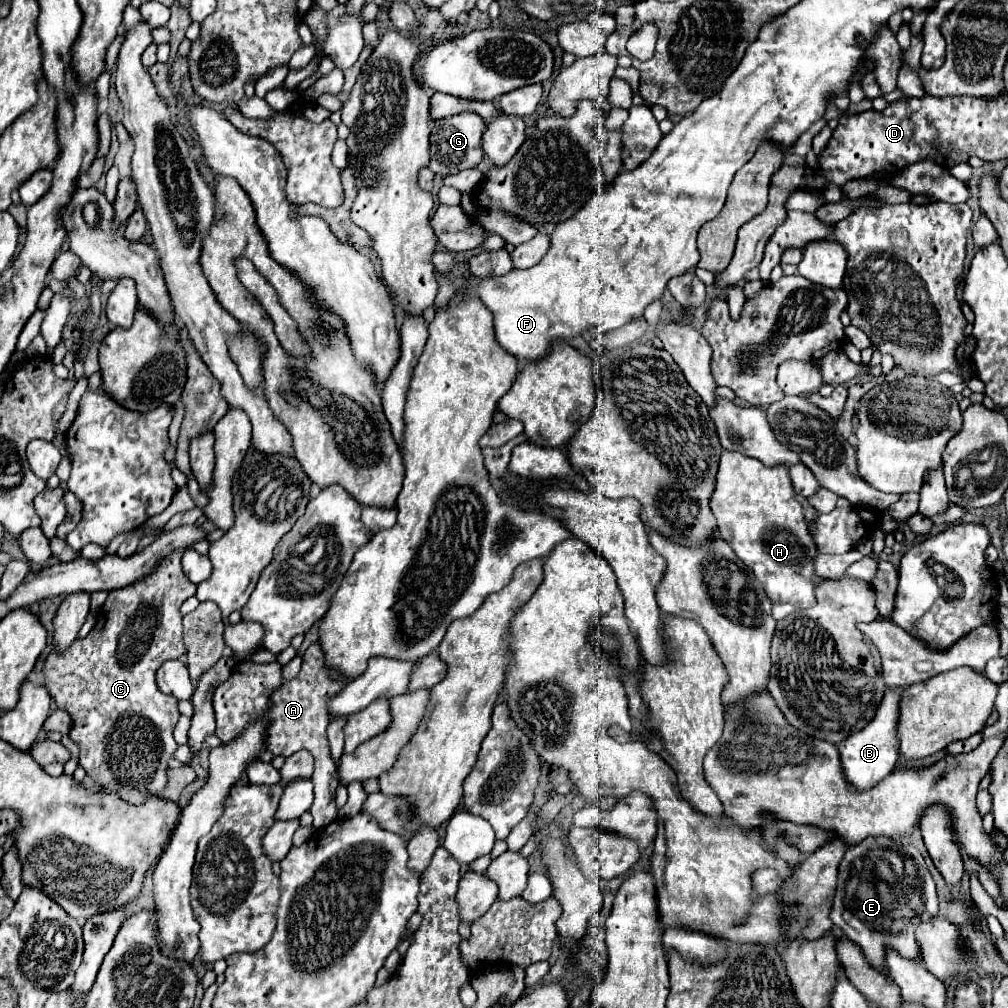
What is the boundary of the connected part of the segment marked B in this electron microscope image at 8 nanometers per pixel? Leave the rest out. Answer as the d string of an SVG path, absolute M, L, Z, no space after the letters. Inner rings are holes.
M887 690L875 718L859 732L853 732L847 736L843 742L837 744L839 748L839 758L841 758L841 770L849 786L853 786L857 792L867 792L873 786L877 786L887 774L893 772L895 762L897 762L897 750L895 750L895 718L899 718L897 706L899 706L899 694L903 690Z

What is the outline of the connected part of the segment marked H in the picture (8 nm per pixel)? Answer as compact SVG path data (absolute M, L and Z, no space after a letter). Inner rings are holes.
M723 450L721 458L719 458L719 470L717 470L717 476L715 476L715 490L713 490L709 500L711 500L711 512L715 514L717 526L721 530L721 538L733 548L733 552L745 562L745 566L749 566L755 572L759 582L763 582L763 588L767 590L767 596L771 596L771 602L791 602L795 608L811 608L811 606L815 606L815 584L813 584L811 576L813 576L813 560L817 556L817 550L815 550L815 544L811 542L811 534L807 532L807 524L811 522L811 518L815 518L817 512L809 506L805 496L801 496L801 494L797 494L793 490L787 468L785 466L763 466L763 462L759 462L755 458L749 458L749 456L731 452L731 450Z

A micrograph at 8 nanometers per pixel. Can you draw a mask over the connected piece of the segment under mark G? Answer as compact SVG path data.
M461 112L457 116L449 116L443 120L435 120L431 124L431 162L429 168L439 176L457 174L467 168L475 168L481 158L481 136L485 132L485 122L479 118L479 114L473 112Z

